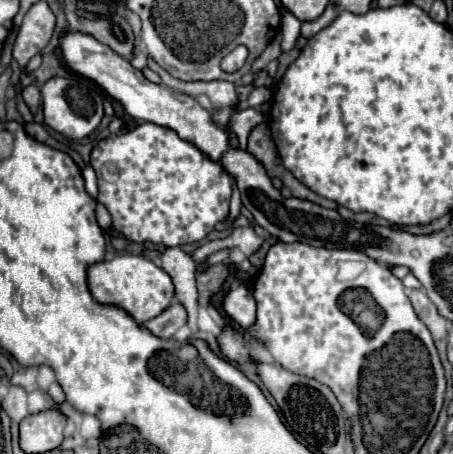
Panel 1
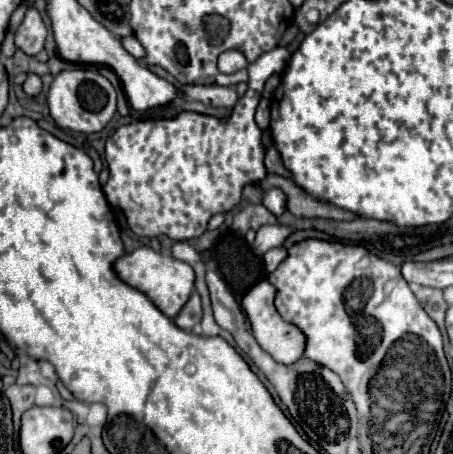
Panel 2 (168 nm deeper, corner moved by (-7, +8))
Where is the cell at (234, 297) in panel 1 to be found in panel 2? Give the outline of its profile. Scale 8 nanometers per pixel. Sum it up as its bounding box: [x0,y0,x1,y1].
[241,280,307,364]

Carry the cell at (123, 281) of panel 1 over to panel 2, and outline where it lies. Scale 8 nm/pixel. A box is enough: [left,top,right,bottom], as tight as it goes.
[115,246,195,318]

